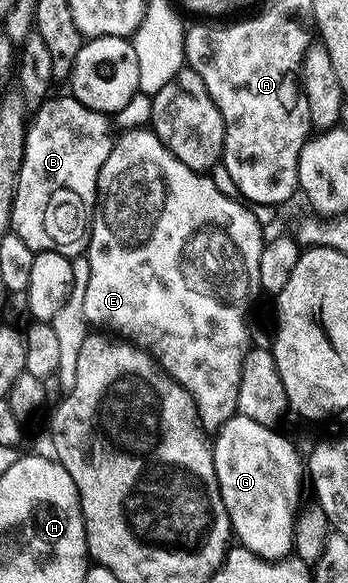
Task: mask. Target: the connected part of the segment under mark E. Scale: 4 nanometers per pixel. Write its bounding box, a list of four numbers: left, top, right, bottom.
[84,129,266,432]

